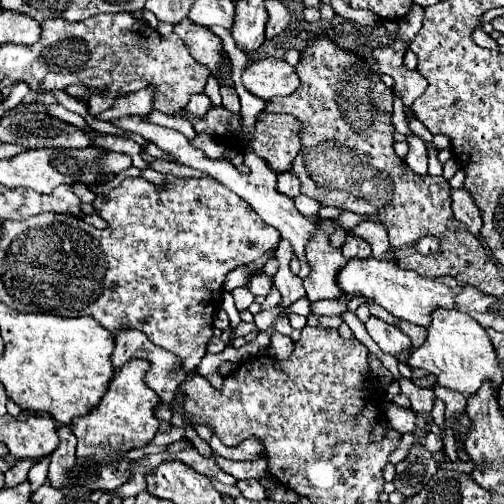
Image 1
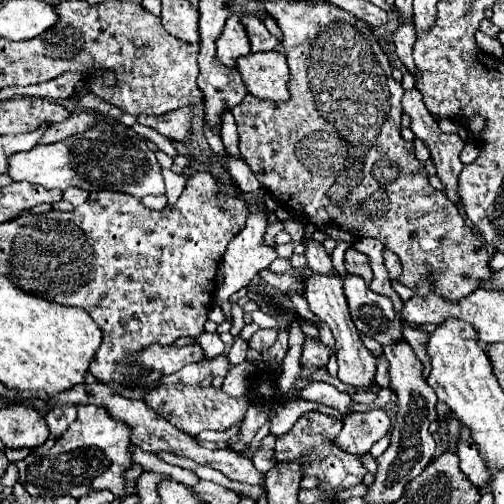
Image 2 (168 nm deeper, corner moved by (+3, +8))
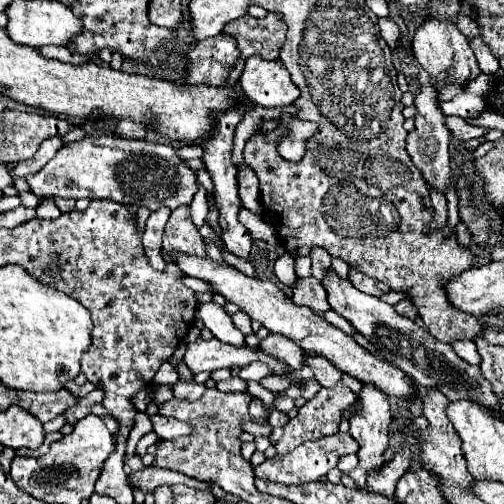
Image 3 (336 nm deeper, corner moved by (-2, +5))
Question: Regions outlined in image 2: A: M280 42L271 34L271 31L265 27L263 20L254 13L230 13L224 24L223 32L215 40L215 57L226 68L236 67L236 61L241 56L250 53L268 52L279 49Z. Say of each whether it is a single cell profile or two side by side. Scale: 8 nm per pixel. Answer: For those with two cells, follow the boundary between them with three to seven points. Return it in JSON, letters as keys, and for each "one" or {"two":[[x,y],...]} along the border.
{"A":{"two":[[242,15],[240,23],[246,32],[250,52]]}}

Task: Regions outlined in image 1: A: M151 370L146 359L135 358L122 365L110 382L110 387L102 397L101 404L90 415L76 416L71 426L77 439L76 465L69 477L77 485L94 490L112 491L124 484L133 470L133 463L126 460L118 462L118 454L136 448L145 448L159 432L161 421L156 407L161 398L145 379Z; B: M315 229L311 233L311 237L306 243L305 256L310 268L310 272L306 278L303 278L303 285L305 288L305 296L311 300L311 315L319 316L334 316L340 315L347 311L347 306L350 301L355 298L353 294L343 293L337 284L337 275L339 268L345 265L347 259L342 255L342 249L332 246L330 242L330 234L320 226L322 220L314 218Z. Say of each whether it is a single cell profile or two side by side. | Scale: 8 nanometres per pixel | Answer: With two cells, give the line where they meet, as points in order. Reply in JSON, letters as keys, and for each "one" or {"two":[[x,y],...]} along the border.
{"A":"one","B":{"two":[[343,295],[337,298],[317,299],[312,303]]}}

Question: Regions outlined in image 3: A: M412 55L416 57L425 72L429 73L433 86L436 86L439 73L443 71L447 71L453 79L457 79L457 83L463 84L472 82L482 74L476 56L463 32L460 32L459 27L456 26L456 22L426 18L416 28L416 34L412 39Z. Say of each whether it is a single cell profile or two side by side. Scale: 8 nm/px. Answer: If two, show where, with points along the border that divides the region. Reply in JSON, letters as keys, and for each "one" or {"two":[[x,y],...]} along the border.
{"A":"one"}

